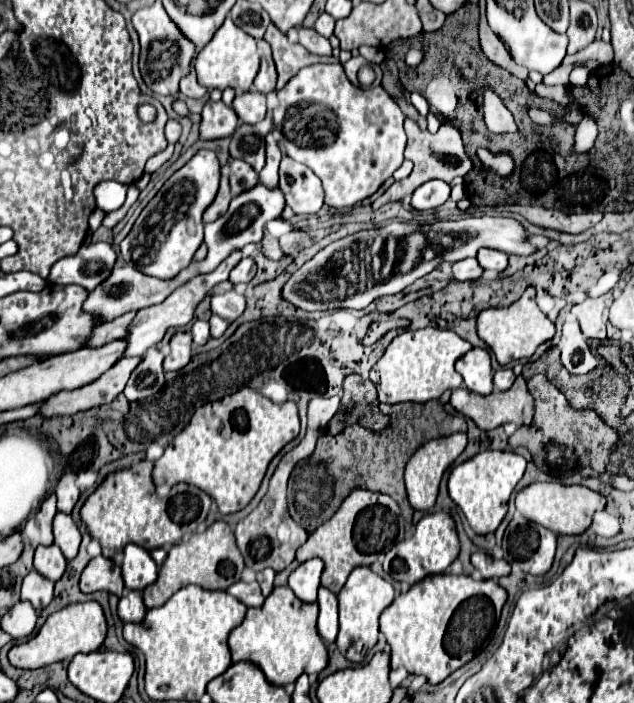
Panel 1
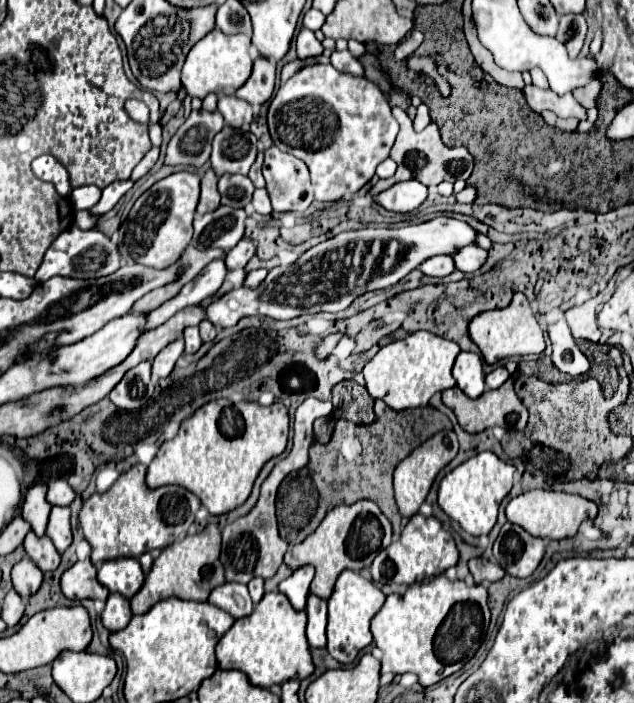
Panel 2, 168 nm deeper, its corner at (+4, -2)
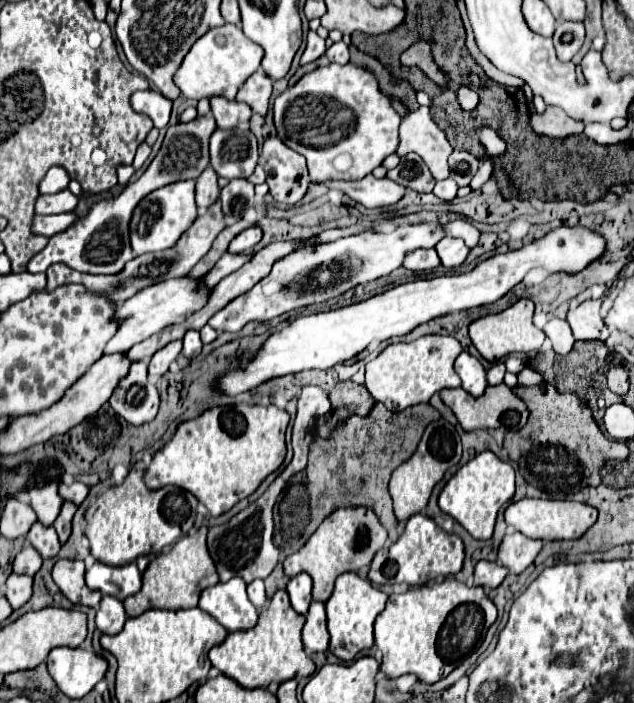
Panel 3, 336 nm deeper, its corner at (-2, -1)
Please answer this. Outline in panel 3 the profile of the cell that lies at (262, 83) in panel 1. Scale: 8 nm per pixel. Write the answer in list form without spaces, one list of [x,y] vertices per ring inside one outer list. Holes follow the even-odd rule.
[[[258,70],[244,82],[234,100],[246,102],[256,114],[264,116],[268,110],[270,94],[272,94],[272,78],[268,78],[262,70]]]

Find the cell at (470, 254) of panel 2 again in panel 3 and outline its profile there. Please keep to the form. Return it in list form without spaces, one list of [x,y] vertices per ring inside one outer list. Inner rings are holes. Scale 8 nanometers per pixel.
[[[446,236],[436,244],[436,252],[438,252],[438,258],[440,258],[442,266],[454,268],[454,266],[460,266],[466,260],[470,248],[462,240]]]

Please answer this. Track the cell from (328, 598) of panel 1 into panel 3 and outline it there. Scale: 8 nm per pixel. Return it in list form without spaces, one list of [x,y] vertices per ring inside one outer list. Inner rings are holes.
[[[312,602],[306,614],[306,624],[302,630],[302,644],[308,654],[328,650],[328,630],[326,630],[326,610],[322,602]]]

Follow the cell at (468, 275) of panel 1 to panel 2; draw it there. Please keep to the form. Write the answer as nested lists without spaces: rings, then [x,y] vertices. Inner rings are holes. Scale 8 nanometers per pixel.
[[[438,255],[438,257],[432,257],[432,259],[428,259],[428,261],[424,261],[422,265],[420,265],[420,269],[426,273],[426,275],[430,275],[430,277],[446,277],[446,275],[450,275],[450,273],[454,273],[456,271],[456,267],[454,267],[454,259],[448,255]]]

